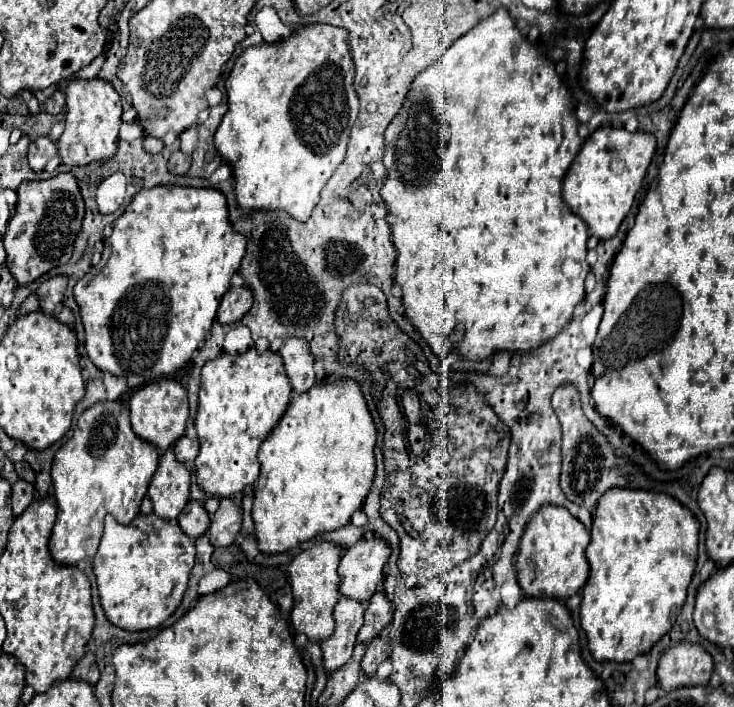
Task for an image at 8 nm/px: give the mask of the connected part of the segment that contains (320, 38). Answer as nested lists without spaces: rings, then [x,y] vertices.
[[[308,25],[278,43],[248,47],[226,81],[228,111],[216,131],[218,153],[234,175],[236,201],[242,213],[280,209],[296,221],[306,221],[320,201],[320,191],[346,155],[350,129],[358,117],[360,101],[352,87],[354,63],[342,27]]]

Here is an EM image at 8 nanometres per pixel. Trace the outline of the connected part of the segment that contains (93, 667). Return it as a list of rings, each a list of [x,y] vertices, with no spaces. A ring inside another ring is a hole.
[[[86,653],[84,659],[76,665],[76,669],[72,671],[70,675],[72,679],[78,679],[78,681],[88,681],[90,685],[96,685],[98,677],[100,677],[100,671],[98,671],[98,665],[96,665],[96,659],[92,653]]]

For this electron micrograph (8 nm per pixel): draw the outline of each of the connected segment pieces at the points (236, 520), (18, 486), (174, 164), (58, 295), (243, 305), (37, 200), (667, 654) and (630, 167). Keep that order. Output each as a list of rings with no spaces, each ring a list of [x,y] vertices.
[[[220,499],[218,511],[210,521],[210,543],[214,547],[228,547],[242,527],[242,509],[234,505],[232,499]]]
[[[18,479],[12,485],[12,511],[14,515],[24,513],[24,509],[34,501],[34,485],[28,481]]]
[[[182,151],[172,153],[170,161],[168,161],[168,171],[174,175],[184,175],[190,169],[190,157],[184,155]]]
[[[58,275],[58,277],[52,277],[52,279],[44,281],[44,283],[38,287],[36,295],[38,295],[38,301],[40,301],[40,311],[42,311],[42,313],[50,315],[50,313],[54,311],[54,307],[62,301],[66,283],[68,283],[68,279],[62,277],[62,275]]]
[[[230,287],[228,293],[222,297],[216,321],[220,325],[230,325],[242,319],[242,315],[252,307],[252,293],[250,289],[242,287]]]
[[[60,173],[48,181],[24,181],[18,189],[18,203],[16,203],[16,215],[8,221],[8,231],[4,235],[4,249],[8,253],[6,267],[14,275],[18,285],[28,285],[36,279],[40,279],[44,273],[48,273],[54,267],[66,265],[72,257],[72,245],[80,231],[82,219],[84,219],[84,201],[78,189],[78,183],[72,173]]]
[[[676,643],[666,649],[658,663],[658,685],[664,691],[680,685],[708,685],[714,663],[712,657],[694,643]]]
[[[600,127],[584,141],[564,177],[562,197],[568,209],[584,219],[590,235],[598,239],[610,239],[616,235],[622,219],[634,203],[638,189],[642,187],[642,179],[654,157],[654,151],[656,137],[642,131],[630,133],[626,129]]]

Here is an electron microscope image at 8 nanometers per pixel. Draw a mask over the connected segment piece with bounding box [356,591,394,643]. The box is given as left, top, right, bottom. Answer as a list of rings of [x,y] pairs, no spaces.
[[[376,591],[372,595],[372,599],[366,603],[366,611],[364,611],[364,625],[358,631],[356,641],[358,643],[370,643],[374,637],[382,635],[382,631],[392,623],[392,601],[386,597],[386,593]]]

